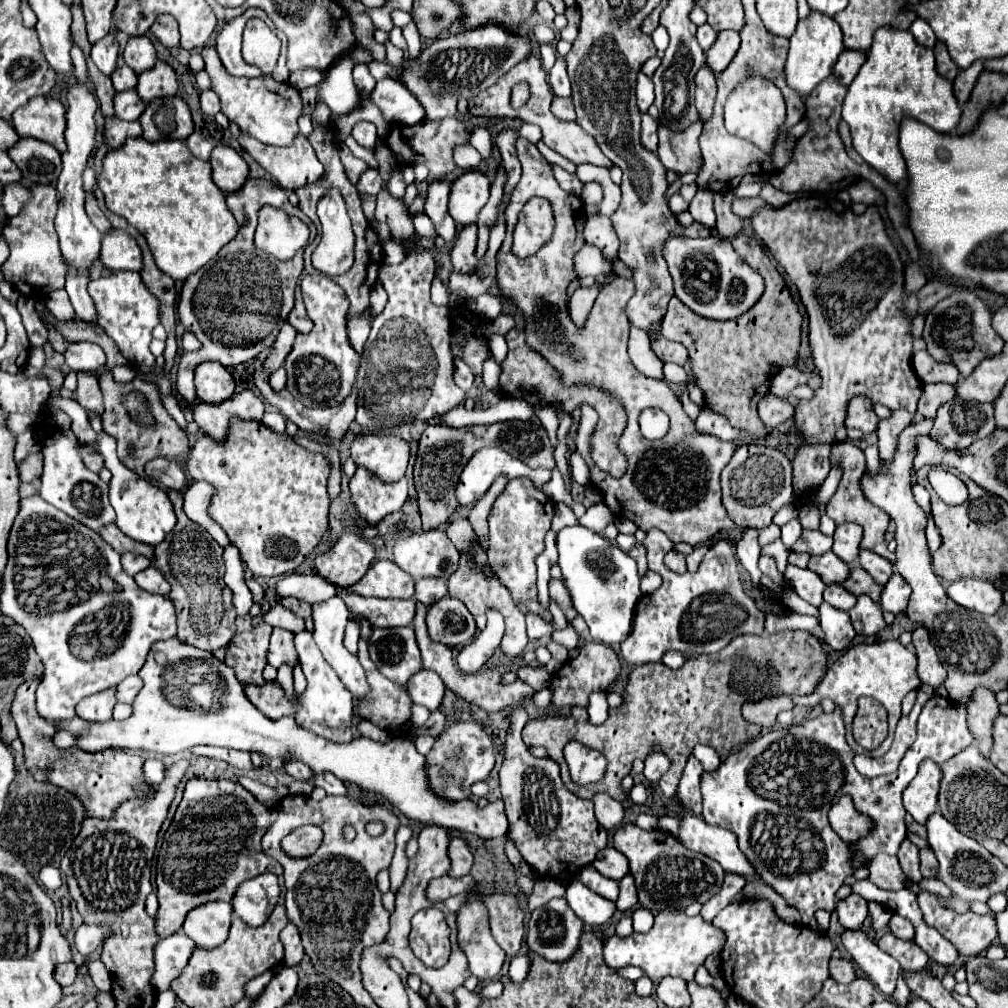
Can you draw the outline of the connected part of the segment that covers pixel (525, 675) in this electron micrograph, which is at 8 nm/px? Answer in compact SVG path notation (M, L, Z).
M539 666L539 668L521 668L519 672L517 672L517 676L523 680L523 682L527 682L529 686L533 686L535 690L541 690L541 688L545 688L547 684L549 684L549 672L543 668L543 666Z

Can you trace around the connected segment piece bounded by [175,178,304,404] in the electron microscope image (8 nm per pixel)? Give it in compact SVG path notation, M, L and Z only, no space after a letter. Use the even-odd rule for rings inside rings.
M249 178L241 190L227 194L227 206L239 222L239 232L207 266L183 282L177 304L179 320L203 344L199 352L187 352L179 360L175 388L187 404L193 404L197 398L193 386L193 370L197 364L217 360L223 366L237 366L257 358L261 352L273 346L279 326L285 324L289 312L293 310L293 292L297 278L303 272L304 249L283 264L269 264L269 256L257 256L257 248L253 246L253 230L263 202L283 210L293 208L285 190L267 178ZM259 310L267 310L267 314Z

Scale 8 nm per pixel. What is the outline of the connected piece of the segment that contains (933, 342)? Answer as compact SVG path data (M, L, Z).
M957 290L945 300L941 300L925 320L923 338L927 342L927 352L937 362L949 362L953 364L961 378L967 378L975 366L989 356L995 356L1003 350L1003 340L999 334L991 328L991 312L987 306L969 290Z

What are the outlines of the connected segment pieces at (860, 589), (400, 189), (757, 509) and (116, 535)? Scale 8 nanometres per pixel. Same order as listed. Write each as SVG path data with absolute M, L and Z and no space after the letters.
M853 566L853 568L851 568L851 574L849 574L849 578L845 580L843 586L845 586L851 594L855 594L855 596L867 594L867 596L873 598L875 602L879 602L881 592L883 592L883 586L879 586L861 566Z
M395 174L391 180L389 180L389 192L395 196L395 198L403 198L405 196L405 182L403 182L403 176L401 174Z
M759 444L739 446L731 462L721 472L723 506L727 508L731 520L741 528L765 528L771 524L773 516L793 500L791 488L791 462L777 450Z
M109 524L109 526L105 526L101 532L101 538L109 544L109 546L113 546L119 554L125 554L125 552L133 552L133 554L141 554L141 556L145 556L145 558L149 558L149 560L153 560L153 548L151 546L147 546L147 544L143 544L143 542L135 542L135 540L131 540L131 538L127 538L115 524Z

